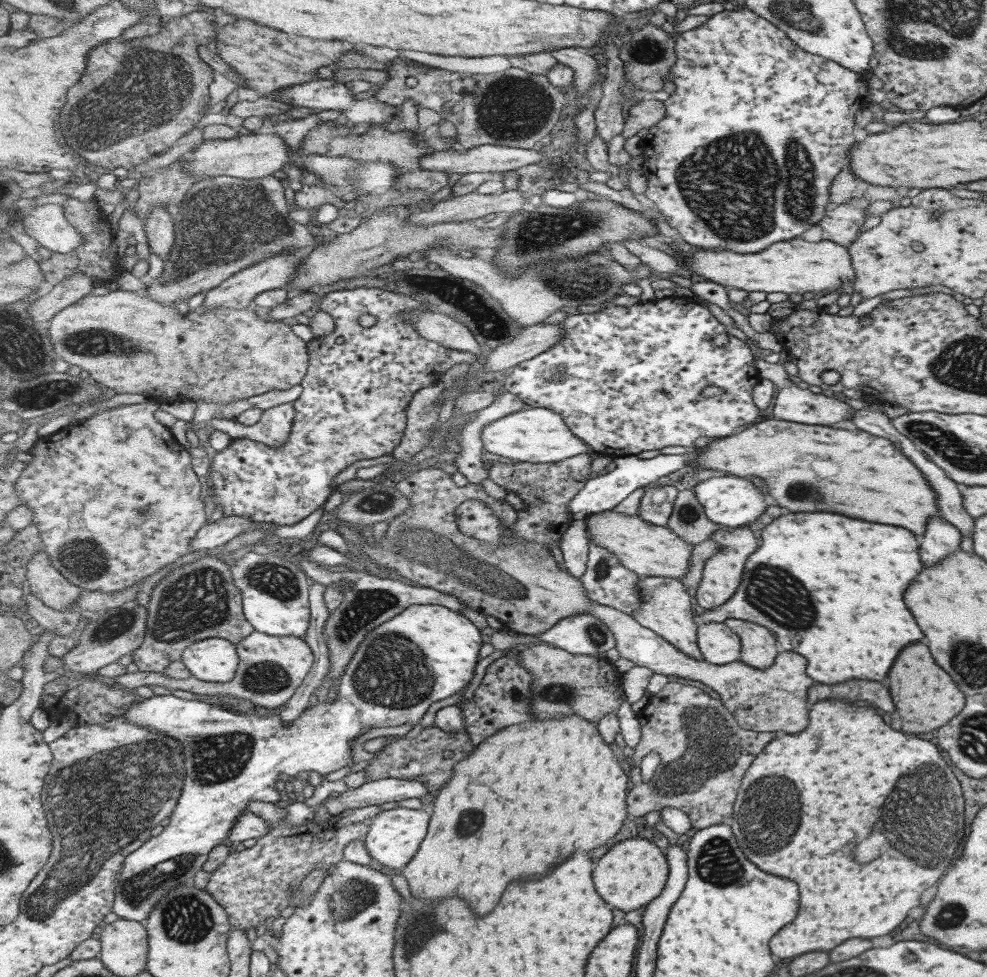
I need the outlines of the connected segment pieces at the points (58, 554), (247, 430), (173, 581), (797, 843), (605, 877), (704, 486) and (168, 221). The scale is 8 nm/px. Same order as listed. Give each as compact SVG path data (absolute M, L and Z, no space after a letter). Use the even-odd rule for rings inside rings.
M145 402L123 405L114 409L103 409L88 419L63 427L52 435L39 437L33 446L32 460L27 463L16 482L15 490L20 496L20 504L28 506L34 512L33 524L38 529L45 546L44 550L50 556L55 568L58 568L59 572L67 577L67 580L79 585L83 590L112 593L125 591L126 588L141 583L143 579L154 575L157 571L175 563L178 558L183 558L185 554L192 552L190 546L193 544L193 540L208 523L209 500L201 499L203 479L195 474L193 464L191 464L191 454L173 437L171 429L157 422L155 419L157 410L159 410L159 402Z
M286 402L263 411L259 421L254 425L244 426L236 420L213 419L205 423L193 424L192 430L196 431L208 425L213 427L214 430L230 434L234 439L251 437L257 442L262 442L272 447L280 447L287 442L295 417L296 408L294 407L294 402Z
M201 555L193 563L176 568L149 595L148 633L140 648L132 653L134 664L143 672L163 672L172 662L182 660L182 653L190 644L198 643L200 640L217 637L238 645L256 631L244 612L243 595L234 579L233 568L225 564L223 559Z
M843 700L815 702L809 710L809 724L803 732L785 734L781 738L771 740L761 752L755 755L743 773L737 789L737 798L733 804L733 814L728 821L730 831L735 832L735 840L739 840L739 849L743 848L743 852L747 852L747 860L751 860L753 864L759 864L759 870L767 874L793 880L799 888L799 904L801 904L799 912L795 914L795 920L791 920L791 924L781 928L777 936L771 936L769 950L779 958L793 959L811 950L831 950L835 948L835 944L841 944L843 940L851 936L859 936L859 938L885 936L895 926L899 926L907 910L920 905L921 892L925 892L931 884L935 884L939 876L947 870L949 858L953 850L959 846L959 838L963 836L961 830L963 830L964 798L961 798L962 790L959 790L957 782L931 742L921 740L921 738L907 738L905 734L891 730L881 720L881 716L877 716L871 708L853 706ZM917 836L935 836L935 838L925 838L917 842Z
M637 836L622 840L601 858L601 864L595 868L595 886L599 888L599 894L625 913L649 906L662 894L667 878L670 878L666 855L651 840Z
M733 475L709 478L702 476L693 489L707 520L721 527L735 528L755 523L771 503L769 500L763 500L763 490L757 490L751 482Z
M167 205L152 209L151 216L144 220L150 251L167 263L177 244L176 221L169 214Z

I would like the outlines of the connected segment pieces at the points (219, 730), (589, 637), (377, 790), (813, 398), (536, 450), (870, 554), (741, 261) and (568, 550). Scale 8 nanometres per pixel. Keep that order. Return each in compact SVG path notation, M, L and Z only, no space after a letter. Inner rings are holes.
M414 604L367 635L347 666L337 698L332 703L328 704L321 694L318 695L288 727L283 726L278 712L272 716L233 713L225 707L185 700L171 694L153 695L129 705L119 718L179 740L185 757L185 780L182 795L177 800L175 810L171 812L168 824L127 858L127 868L123 868L123 876L119 878L123 884L117 883L114 913L127 920L143 922L152 913L155 905L174 888L192 885L195 874L209 860L210 852L216 846L225 844L235 823L241 819L243 812L249 810L251 802L274 803L279 800L276 783L281 782L281 774L298 780L299 772L309 770L324 774L327 778L353 771L362 766L353 763L353 743L372 729L371 726L393 729L395 726L408 724L413 728L419 725L433 702L465 692L463 688L467 688L473 680L481 648L481 630L469 618L443 605Z
M581 613L560 620L547 632L536 636L539 643L547 643L576 655L598 656L617 648L611 627L598 616Z
M421 778L407 779L383 779L367 781L359 788L349 789L336 797L324 800L326 809L332 817L339 813L365 808L385 802L397 802L405 798L418 798L428 795L429 787Z
M747 338L746 343L750 344L751 352L754 352L754 363L758 367L760 379L769 380L777 390L777 394L775 394L774 400L772 401L773 408L771 408L775 419L808 425L821 425L824 427L829 427L836 422L845 421L849 423L852 414L857 410L853 410L839 399L826 397L823 393L814 394L809 390L801 390L801 388L798 388L789 381L789 376L786 374L785 369L783 369L782 362L788 362L790 358L789 354L783 349L779 351L780 360L777 363L769 363L761 359L758 353L759 348L754 341Z
M531 407L490 422L479 433L484 448L493 454L524 463L556 463L590 450L585 440L571 432L564 418L553 409Z
M799 512L775 518L760 530L760 539L759 552L751 556L747 576L743 576L743 588L735 592L735 600L694 614L699 625L722 623L725 619L759 624L775 636L783 650L801 654L807 660L807 676L821 684L837 684L849 678L881 680L897 652L923 638L901 600L903 590L921 570L911 532L827 512Z
M799 238L781 241L767 246L757 254L738 254L727 250L697 250L683 257L685 266L695 275L702 276L726 289L747 292L784 292L805 294L829 290L827 295L840 288L844 282L855 282L848 251L833 241L807 242Z
M586 519L571 522L571 527L564 532L560 547L564 566L570 574L581 578L587 570L590 555L590 534Z

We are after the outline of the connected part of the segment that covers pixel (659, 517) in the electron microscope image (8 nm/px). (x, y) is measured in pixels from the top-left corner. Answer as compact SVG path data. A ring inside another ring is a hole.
M661 483L658 487L646 488L638 516L650 524L667 527L679 492L675 486Z

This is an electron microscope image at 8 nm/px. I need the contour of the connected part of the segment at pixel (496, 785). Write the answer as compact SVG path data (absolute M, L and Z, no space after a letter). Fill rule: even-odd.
M567 716L567 718L555 718L555 720L547 721L535 720L535 722L515 725L515 728L505 728L490 738L491 740L487 740L487 744L481 744L469 758L463 759L454 768L453 778L443 786L442 791L433 801L432 806L435 806L435 812L433 812L433 818L430 818L430 828L426 839L422 842L422 847L415 855L414 860L401 870L407 879L411 894L417 898L437 901L439 898L457 894L473 906L475 914L493 912L495 906L499 904L505 888L513 880L523 878L523 876L533 876L533 874L547 874L551 870L551 866L565 862L575 850L593 850L593 848L605 846L623 828L623 824L627 820L627 806L630 806L627 798L629 776L625 774L621 762L615 758L613 748L599 734L597 723L585 720L581 716Z

